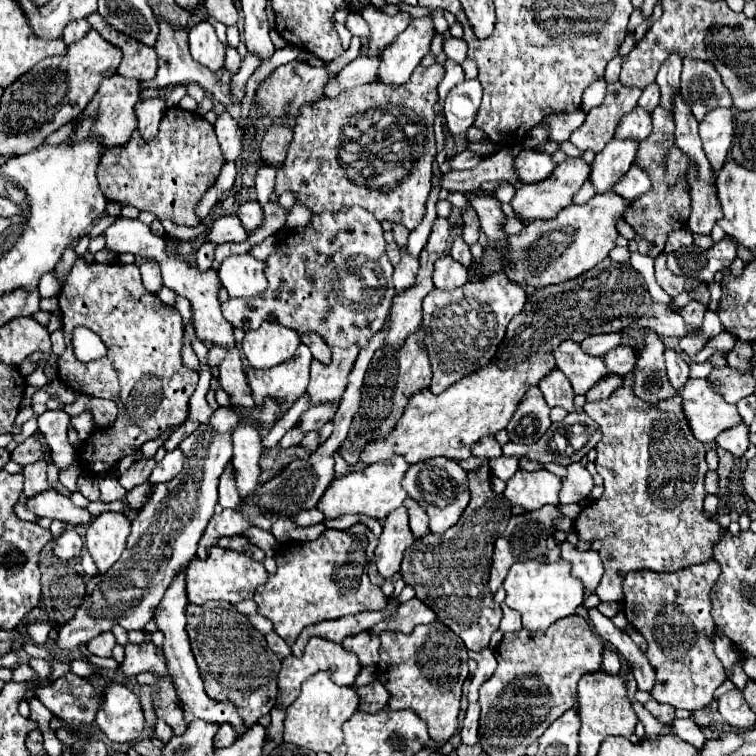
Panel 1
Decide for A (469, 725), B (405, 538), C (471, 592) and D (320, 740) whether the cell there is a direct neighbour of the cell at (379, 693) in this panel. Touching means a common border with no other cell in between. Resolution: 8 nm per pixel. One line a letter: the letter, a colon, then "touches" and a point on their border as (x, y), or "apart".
A: apart
B: apart
C: apart
D: touches (358, 696)

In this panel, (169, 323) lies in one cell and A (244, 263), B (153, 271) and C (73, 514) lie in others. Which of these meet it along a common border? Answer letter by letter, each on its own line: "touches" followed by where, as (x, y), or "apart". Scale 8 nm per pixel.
A: apart
B: touches (143, 283)
C: apart

